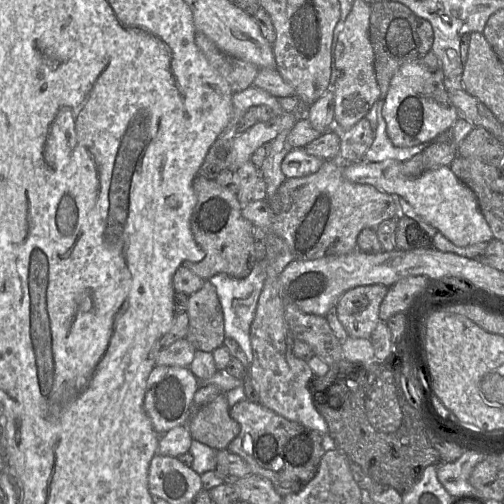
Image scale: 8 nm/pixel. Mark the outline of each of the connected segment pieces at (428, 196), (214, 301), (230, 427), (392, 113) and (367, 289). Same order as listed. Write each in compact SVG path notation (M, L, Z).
M394 159L377 163L361 160L344 164L342 172L343 176L351 182L369 184L392 196L405 199L424 221L435 227L458 247L489 243L493 239L476 195L455 176L449 166L426 170L419 177L407 177L401 172L402 163Z
M205 281L202 288L189 296L187 340L198 351L212 352L225 340L223 311L216 288Z
M225 393L210 403L196 408L187 423L192 439L215 449L227 449L238 436L240 425L230 416L230 406Z
M419 61L403 64L394 74L382 107L386 132L394 146L406 148L434 141L459 118L460 113L450 100L444 78L441 68L432 69Z
M374 284L350 289L341 296L334 311L349 337L370 339L387 292L387 286Z

